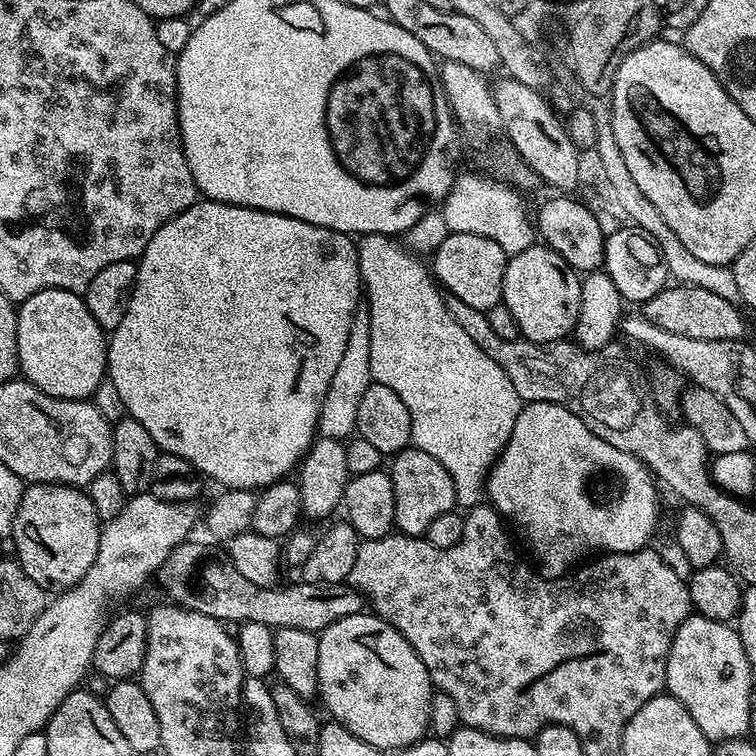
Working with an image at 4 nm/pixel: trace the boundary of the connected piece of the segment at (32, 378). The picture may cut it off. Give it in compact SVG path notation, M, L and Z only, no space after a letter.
M44 288L19 305L18 372L38 390L54 398L91 401L108 371L108 340L104 329L94 322L94 314L84 305L83 295Z

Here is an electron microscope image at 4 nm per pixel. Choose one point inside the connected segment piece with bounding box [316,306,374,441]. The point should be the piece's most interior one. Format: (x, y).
(337, 419)

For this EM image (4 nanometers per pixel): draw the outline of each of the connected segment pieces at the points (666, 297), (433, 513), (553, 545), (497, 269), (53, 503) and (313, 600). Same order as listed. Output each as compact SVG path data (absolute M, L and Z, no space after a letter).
M676 284L663 288L654 298L650 298L642 306L642 314L654 326L662 326L662 330L670 330L670 334L682 334L686 338L706 338L707 340L744 340L744 316L736 309L737 305L726 298L718 298L718 294L710 294L710 290L695 288L689 284Z
M415 446L404 448L391 457L390 475L396 499L396 528L403 535L423 537L428 531L430 522L438 518L438 514L446 514L457 507L454 494L454 482L450 474L446 474L446 466L438 462L438 458L430 458Z
M538 402L521 407L502 454L488 471L486 500L509 525L517 524L524 531L533 554L540 559L539 575L560 578L591 552L638 552L649 547L648 539L655 534L656 519L660 516L656 488L658 484L652 473L634 454L602 442L570 410L550 402Z
M449 232L446 242L431 253L430 271L448 296L458 298L458 302L466 302L466 306L474 306L474 310L488 313L503 301L502 278L506 274L508 257L502 246L498 246L498 242L490 242L490 238Z
M28 484L22 494L22 502L18 506L18 514L14 518L11 543L16 543L15 559L20 561L22 570L38 582L45 590L63 590L73 588L80 579L94 566L94 558L100 545L102 521L98 510L94 510L94 502L90 502L87 491L72 488L68 484Z
M185 542L168 555L158 569L160 584L168 591L167 599L181 608L206 614L210 618L239 626L246 622L262 622L271 628L297 628L317 634L342 618L359 616L365 611L364 595L351 583L305 584L297 582L289 588L254 586L250 578L238 574L227 555L215 552L204 544Z

